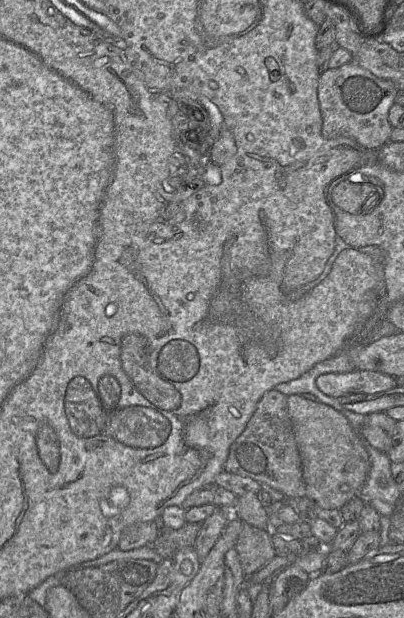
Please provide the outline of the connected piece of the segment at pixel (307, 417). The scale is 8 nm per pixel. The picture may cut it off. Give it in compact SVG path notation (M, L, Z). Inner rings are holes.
M303 395L287 397L287 411L302 461L303 479L306 485L306 497L324 509L341 509L352 497L359 495L368 472L370 459L361 437L340 412L319 401L313 401Z

